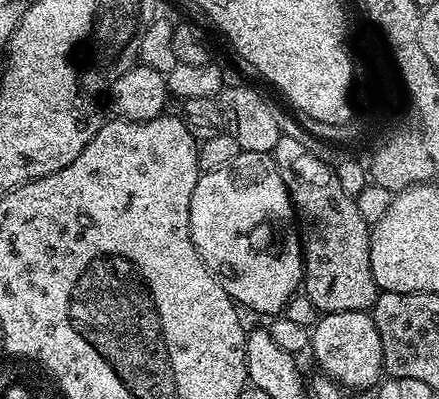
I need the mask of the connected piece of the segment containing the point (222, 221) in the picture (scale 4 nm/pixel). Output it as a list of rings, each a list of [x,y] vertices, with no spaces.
[[[242,151],[235,157],[235,161],[227,161],[227,165],[219,169],[198,175],[189,208],[189,236],[193,238],[195,249],[207,269],[221,280],[223,289],[234,303],[242,308],[250,307],[268,317],[284,312],[285,306],[302,286],[303,264],[293,199],[289,196],[289,186],[283,181],[272,154]]]

